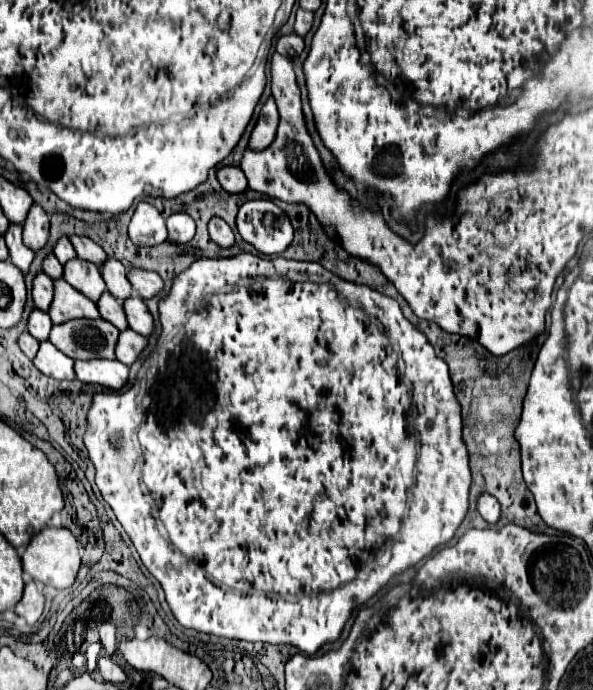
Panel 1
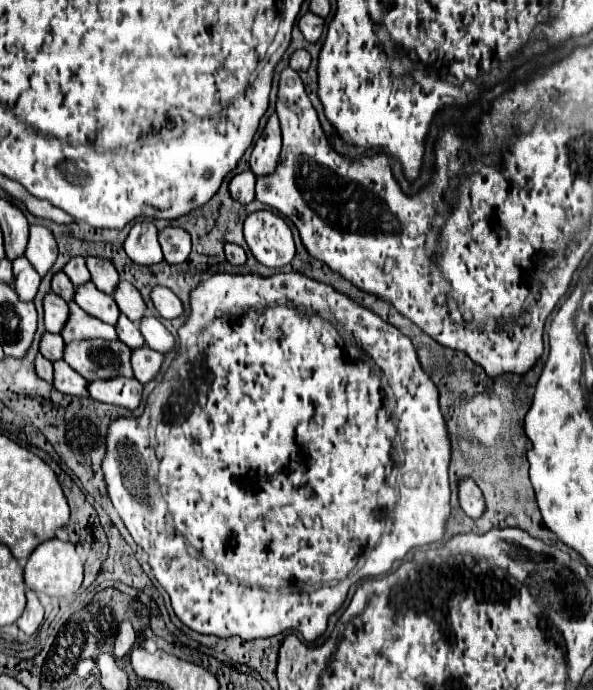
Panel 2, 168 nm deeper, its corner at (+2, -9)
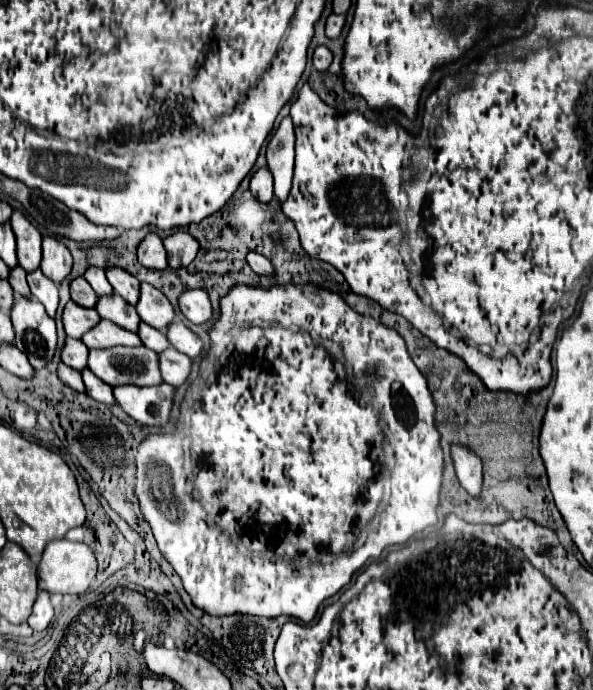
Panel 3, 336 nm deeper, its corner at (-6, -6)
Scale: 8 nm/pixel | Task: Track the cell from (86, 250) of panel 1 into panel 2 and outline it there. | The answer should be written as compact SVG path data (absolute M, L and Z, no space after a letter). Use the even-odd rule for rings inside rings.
M86 257L86 267L92 275L92 283L104 291L104 293L112 293L116 283L118 283L118 271L114 269L114 265L108 259L100 259L100 257Z

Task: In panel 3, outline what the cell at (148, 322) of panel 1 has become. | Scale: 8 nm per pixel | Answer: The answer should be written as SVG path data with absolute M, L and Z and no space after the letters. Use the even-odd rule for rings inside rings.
M182 322L170 324L168 330L166 330L166 336L168 336L170 344L172 344L176 350L188 354L190 358L200 356L202 346L204 346L202 340L200 340L200 336L196 336L196 334L194 334L190 328L186 328Z

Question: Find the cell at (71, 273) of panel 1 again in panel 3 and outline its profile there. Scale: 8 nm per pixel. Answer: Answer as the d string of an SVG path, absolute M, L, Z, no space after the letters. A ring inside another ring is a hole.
M118 294L116 296L102 296L96 304L96 310L100 312L102 318L112 320L120 328L126 328L130 332L138 332L140 326L140 316L132 304L126 304Z

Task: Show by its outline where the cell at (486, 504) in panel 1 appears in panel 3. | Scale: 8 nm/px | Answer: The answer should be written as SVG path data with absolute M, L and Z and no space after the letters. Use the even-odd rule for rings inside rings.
M452 444L450 446L450 454L452 454L454 470L456 470L456 476L458 476L460 484L466 488L468 494L478 496L480 494L480 486L482 486L482 464L480 464L480 458L476 456L476 452L472 448L462 446L462 444Z

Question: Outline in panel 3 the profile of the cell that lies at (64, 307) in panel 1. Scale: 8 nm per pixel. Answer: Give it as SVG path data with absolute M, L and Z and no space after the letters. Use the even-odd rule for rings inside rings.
M102 320L96 328L92 328L92 332L84 334L82 340L88 348L114 348L114 346L142 346L140 336L134 332L128 332L116 324L112 324L110 320Z

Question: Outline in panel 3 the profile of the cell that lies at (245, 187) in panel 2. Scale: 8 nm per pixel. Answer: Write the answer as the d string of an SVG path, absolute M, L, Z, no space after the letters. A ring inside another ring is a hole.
M260 168L260 170L254 172L254 176L250 180L250 192L260 202L270 202L274 198L274 192L272 192L272 174L270 174L268 168Z

